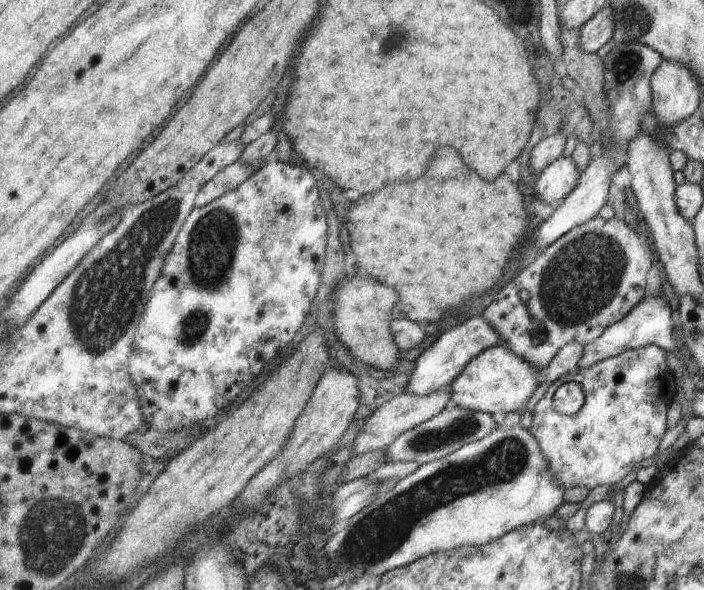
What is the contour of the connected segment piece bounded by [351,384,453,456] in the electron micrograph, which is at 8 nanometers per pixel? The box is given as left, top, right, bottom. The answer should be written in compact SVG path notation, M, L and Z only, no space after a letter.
M452 384L447 388L433 392L429 396L415 396L415 394L404 393L402 396L393 398L384 406L381 406L365 423L363 430L359 432L355 446L352 448L351 456L366 454L367 452L375 452L375 450L388 449L395 443L395 440L402 436L405 432L417 428L421 424L431 420L433 416L441 414L449 400L453 398Z

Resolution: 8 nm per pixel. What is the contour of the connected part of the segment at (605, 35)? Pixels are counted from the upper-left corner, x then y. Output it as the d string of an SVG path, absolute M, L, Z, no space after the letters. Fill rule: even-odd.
M607 6L581 29L581 46L589 53L599 52L613 40L613 6Z

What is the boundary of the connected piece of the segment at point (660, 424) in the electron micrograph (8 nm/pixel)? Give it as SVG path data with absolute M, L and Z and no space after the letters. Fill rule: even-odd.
M648 345L597 362L596 366L565 374L551 383L536 404L532 425L528 428L541 442L541 450L565 489L582 486L613 486L637 464L651 462L665 432L667 404L673 400L673 382L667 380L665 351ZM565 382L580 384L586 396L582 409L571 416L555 410L555 390Z

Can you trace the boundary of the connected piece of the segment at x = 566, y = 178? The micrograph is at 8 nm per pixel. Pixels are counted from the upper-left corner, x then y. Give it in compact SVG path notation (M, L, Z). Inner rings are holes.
M573 156L557 158L549 168L535 180L535 186L530 198L539 198L542 203L553 204L564 200L573 193L581 180L581 168L573 160Z

